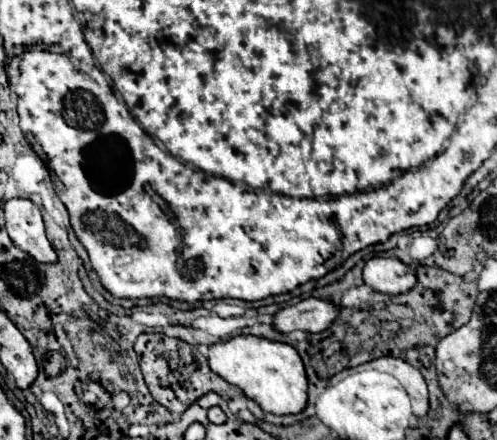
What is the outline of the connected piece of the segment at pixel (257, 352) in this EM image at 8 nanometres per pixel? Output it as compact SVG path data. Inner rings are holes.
M239 335L209 347L209 367L227 383L237 385L263 411L273 415L301 413L307 403L307 375L295 347L253 335Z

